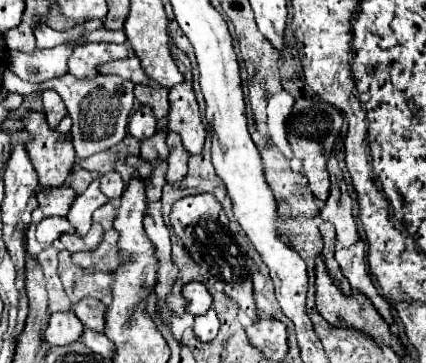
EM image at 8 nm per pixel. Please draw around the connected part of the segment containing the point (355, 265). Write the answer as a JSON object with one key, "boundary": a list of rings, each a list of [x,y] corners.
{"boundary":[[[358,241],[354,247],[338,247],[336,249],[336,261],[340,263],[340,269],[344,273],[344,277],[350,281],[350,285],[354,289],[358,289],[360,293],[364,293],[372,305],[376,307],[376,311],[382,315],[382,319],[386,323],[392,323],[392,311],[390,311],[390,303],[380,295],[380,291],[374,287],[368,267],[366,267],[366,245],[362,241]]]}

